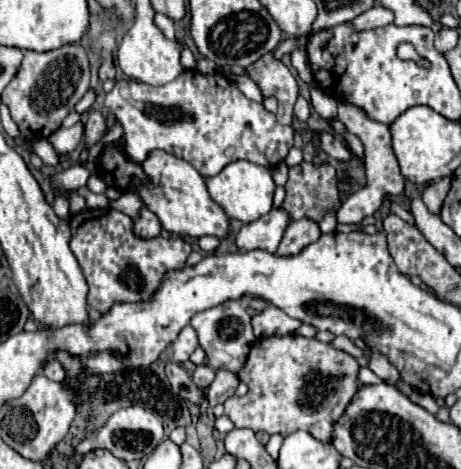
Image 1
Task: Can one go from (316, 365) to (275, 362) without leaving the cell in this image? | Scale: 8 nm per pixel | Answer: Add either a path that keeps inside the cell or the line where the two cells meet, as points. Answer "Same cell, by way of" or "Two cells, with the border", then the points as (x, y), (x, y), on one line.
Same cell, by way of (305, 366)

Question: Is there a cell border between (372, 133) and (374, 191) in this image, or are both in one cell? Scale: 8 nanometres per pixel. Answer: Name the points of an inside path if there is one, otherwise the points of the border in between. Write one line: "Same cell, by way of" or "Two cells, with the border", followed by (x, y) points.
Same cell, by way of (379, 162)

